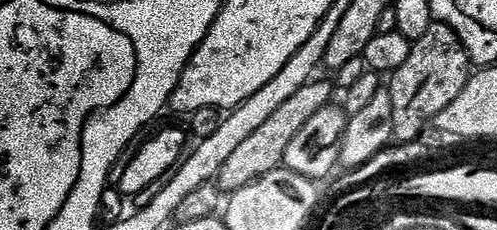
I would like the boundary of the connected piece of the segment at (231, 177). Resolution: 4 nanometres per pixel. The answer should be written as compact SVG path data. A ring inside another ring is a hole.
M321 78L310 79L309 83L303 85L303 89L295 92L261 128L255 129L255 133L251 133L251 137L247 137L247 141L240 143L231 152L231 157L227 157L227 161L223 161L223 169L219 169L215 180L221 192L238 191L247 185L251 185L267 173L282 170L287 145L291 145L292 139L299 134L299 129L303 129L303 125L307 125L307 121L311 121L311 117L315 117L315 113L319 113L319 109L328 107L334 102L334 84L330 80L329 84L327 80Z

